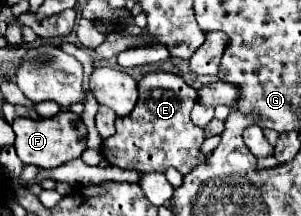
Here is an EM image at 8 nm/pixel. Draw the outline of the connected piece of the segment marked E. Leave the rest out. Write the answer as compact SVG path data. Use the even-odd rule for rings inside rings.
M154 71L138 81L138 103L128 117L116 119L116 133L102 143L102 157L120 169L136 169L140 173L160 171L168 167L178 169L182 175L190 173L196 165L204 163L208 155L200 151L204 143L204 129L196 127L190 119L196 89L186 85L180 75Z

